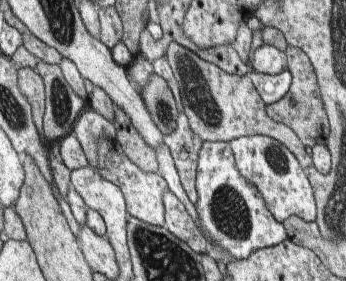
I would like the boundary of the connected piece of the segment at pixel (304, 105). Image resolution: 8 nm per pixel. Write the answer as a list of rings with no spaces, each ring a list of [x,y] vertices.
[[[288,46],[286,48],[288,69],[292,74],[292,83],[287,95],[281,100],[266,104],[265,111],[273,121],[286,124],[298,133],[302,143],[311,150],[316,144],[327,144],[330,133],[329,114],[323,104],[322,93],[319,89],[318,74],[314,72],[314,65],[310,57],[301,48]]]

